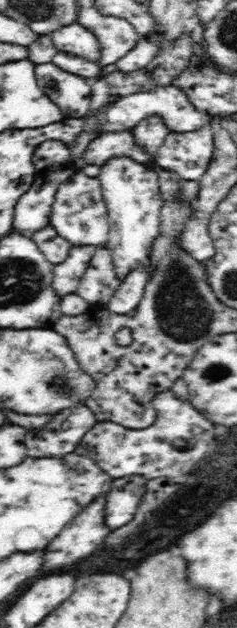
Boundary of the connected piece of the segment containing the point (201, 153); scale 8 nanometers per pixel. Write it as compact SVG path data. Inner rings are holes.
M207 123L199 131L191 133L169 132L157 153L153 155L155 163L167 171L173 171L179 179L198 180L207 171L207 163L213 159L215 143L213 131ZM197 163L197 165L189 165Z

